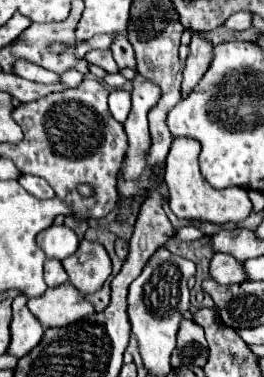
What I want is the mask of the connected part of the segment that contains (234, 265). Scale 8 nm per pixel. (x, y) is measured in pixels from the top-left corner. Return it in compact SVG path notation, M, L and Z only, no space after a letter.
M214 254L210 262L210 276L220 284L234 284L248 280L244 264L230 254Z

